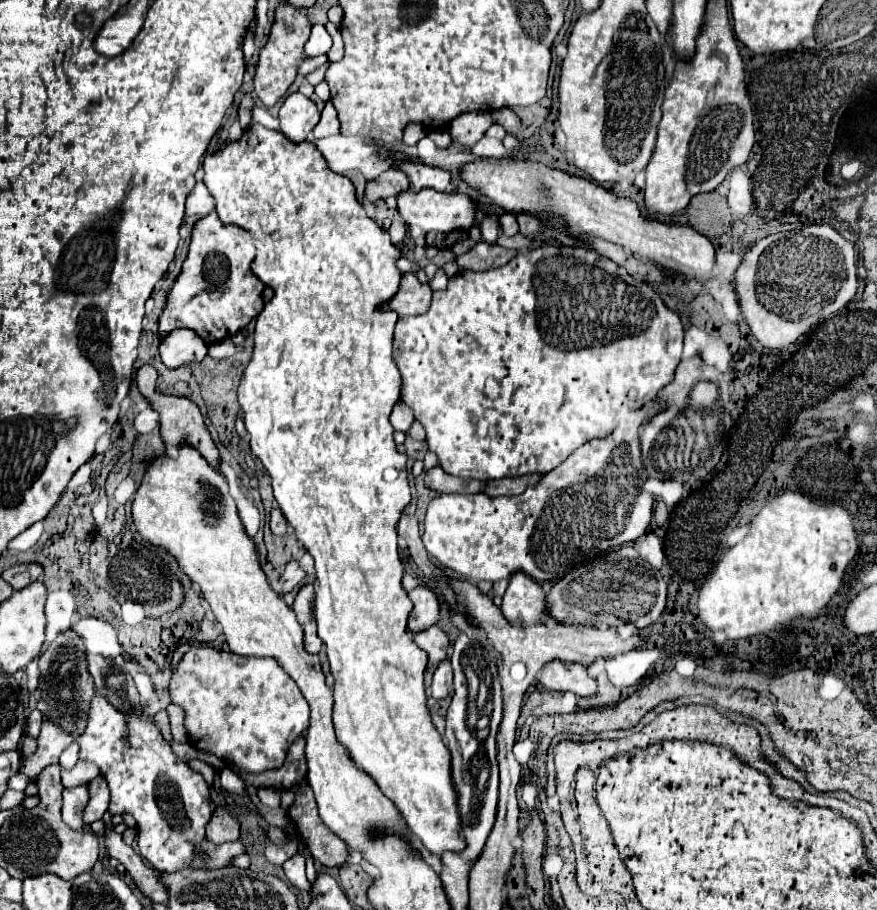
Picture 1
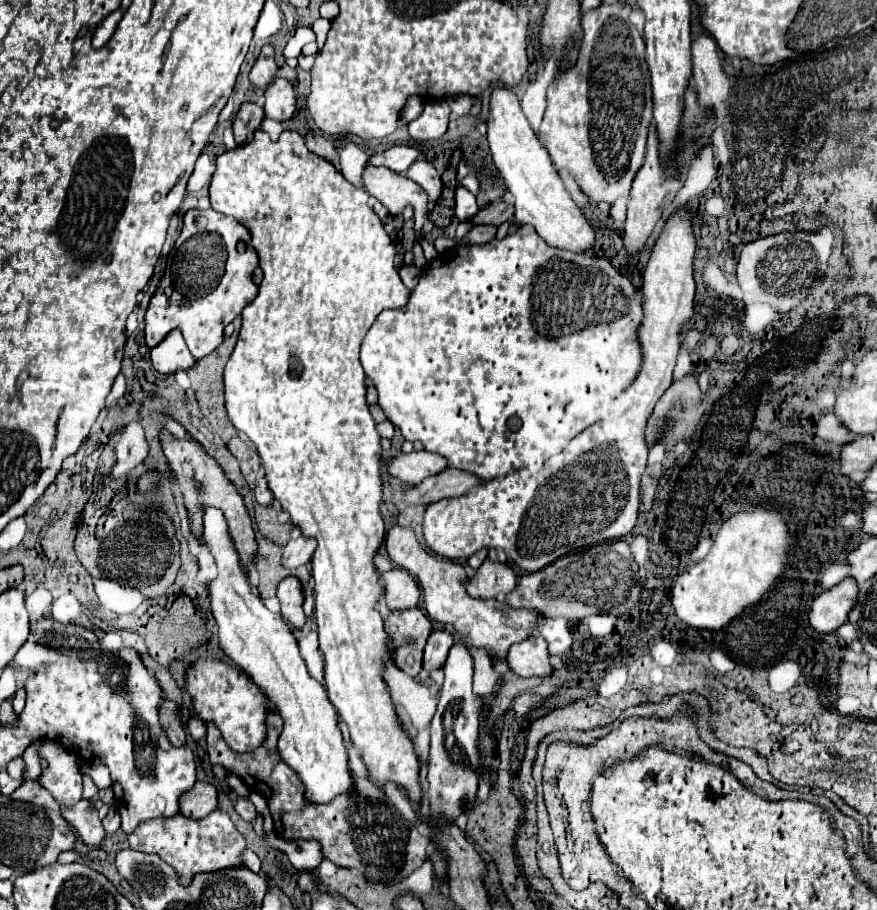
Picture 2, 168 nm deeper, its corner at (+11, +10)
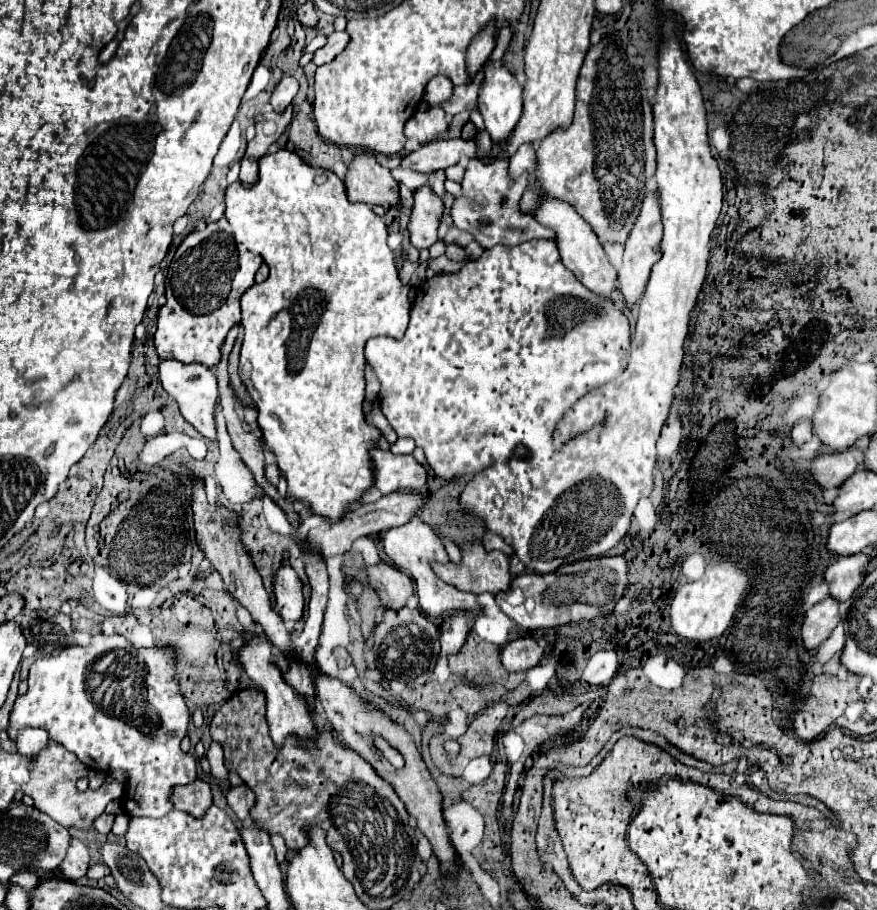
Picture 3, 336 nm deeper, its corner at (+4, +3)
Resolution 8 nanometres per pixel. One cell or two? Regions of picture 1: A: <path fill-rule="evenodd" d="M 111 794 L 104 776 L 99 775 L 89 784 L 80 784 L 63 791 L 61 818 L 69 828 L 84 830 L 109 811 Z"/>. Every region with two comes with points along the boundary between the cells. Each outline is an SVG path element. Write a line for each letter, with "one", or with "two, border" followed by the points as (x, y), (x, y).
A: two, border (89, 784), (87, 804), (82, 813), (82, 822), (86, 826)

